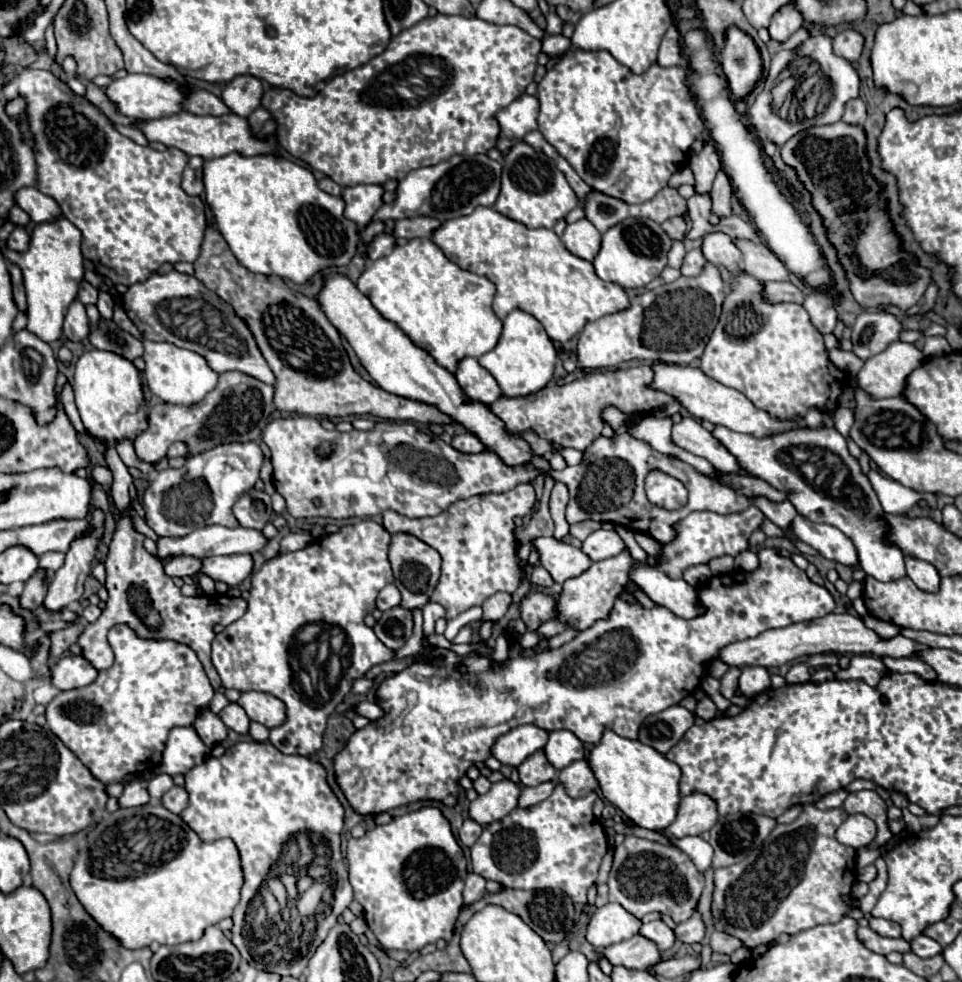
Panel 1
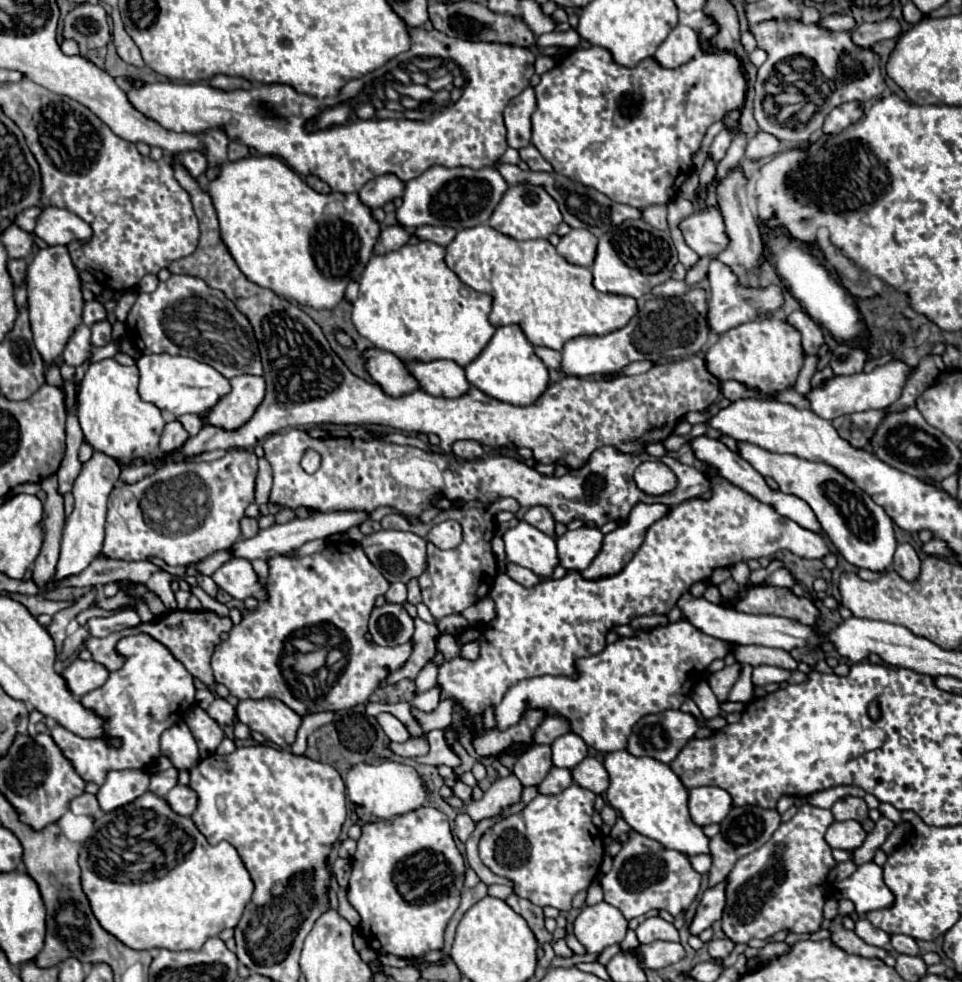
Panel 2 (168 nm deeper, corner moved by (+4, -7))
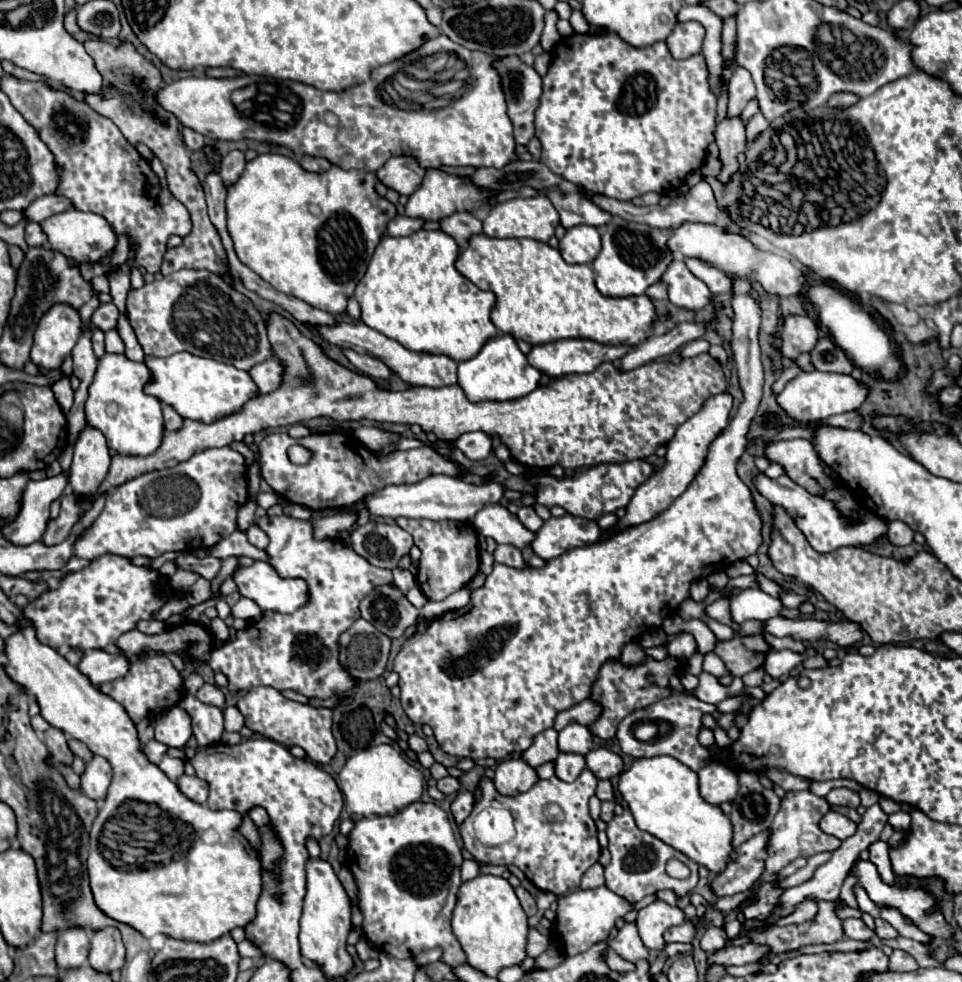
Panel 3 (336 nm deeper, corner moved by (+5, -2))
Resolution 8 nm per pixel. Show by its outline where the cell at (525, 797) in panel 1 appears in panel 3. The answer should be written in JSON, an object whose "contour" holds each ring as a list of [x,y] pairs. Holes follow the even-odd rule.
{"contour":[[[559,753],[555,759],[555,775],[561,781],[575,781],[577,775],[585,769],[585,759],[575,753]]]}

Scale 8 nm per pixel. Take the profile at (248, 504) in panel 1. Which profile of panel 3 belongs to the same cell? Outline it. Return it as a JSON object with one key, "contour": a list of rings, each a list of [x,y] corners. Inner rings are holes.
{"contour":[[[255,523],[249,525],[249,529],[247,529],[247,537],[249,537],[249,543],[255,545],[255,547],[259,547],[259,549],[265,549],[265,547],[269,545],[269,537],[267,537],[267,533],[261,531]]]}

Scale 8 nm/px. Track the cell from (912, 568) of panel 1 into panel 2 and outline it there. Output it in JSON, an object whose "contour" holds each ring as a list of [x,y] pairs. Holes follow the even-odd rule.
{"contour":[[[902,542],[898,544],[896,552],[894,552],[894,562],[892,568],[904,578],[904,580],[916,580],[920,574],[920,558],[916,554],[916,550],[908,544]]]}

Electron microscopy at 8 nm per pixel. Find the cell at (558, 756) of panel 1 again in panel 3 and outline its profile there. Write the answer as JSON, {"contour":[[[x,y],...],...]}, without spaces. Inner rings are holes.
{"contour":[[[567,725],[559,731],[559,751],[561,753],[579,753],[585,755],[593,747],[593,735],[583,725]]]}

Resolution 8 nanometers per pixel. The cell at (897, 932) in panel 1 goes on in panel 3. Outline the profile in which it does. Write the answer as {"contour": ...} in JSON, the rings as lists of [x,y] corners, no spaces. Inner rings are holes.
{"contour":[[[845,919],[843,921],[843,931],[847,937],[851,939],[863,939],[863,941],[869,941],[873,939],[877,933],[873,929],[869,929],[863,919]]]}

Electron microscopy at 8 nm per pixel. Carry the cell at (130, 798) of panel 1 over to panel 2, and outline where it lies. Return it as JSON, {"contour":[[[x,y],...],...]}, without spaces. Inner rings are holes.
{"contour":[[[110,770],[96,794],[98,804],[104,812],[130,804],[148,790],[148,782],[150,776],[144,770]]]}

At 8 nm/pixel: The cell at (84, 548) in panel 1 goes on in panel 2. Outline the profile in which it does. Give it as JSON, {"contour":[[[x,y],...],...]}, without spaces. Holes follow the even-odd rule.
{"contour":[[[94,452],[88,462],[82,464],[82,470],[74,482],[72,496],[74,496],[74,510],[66,520],[64,534],[62,534],[62,544],[60,544],[60,560],[56,566],[54,578],[66,578],[70,574],[80,574],[102,550],[104,542],[104,522],[106,522],[106,500],[118,482],[120,476],[120,464],[102,454]]]}

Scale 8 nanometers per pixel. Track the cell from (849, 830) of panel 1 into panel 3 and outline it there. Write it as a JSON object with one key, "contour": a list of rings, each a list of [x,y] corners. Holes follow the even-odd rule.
{"contour":[[[829,811],[823,819],[821,819],[821,823],[819,823],[819,827],[827,833],[827,835],[833,835],[833,837],[837,837],[837,839],[847,839],[847,837],[851,837],[855,831],[857,831],[857,825],[849,819],[849,817],[845,817],[843,813],[837,813],[837,811]]]}

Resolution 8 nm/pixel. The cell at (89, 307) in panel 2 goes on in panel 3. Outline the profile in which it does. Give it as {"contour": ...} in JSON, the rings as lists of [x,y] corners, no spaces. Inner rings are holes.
{"contour":[[[101,303],[95,309],[95,313],[91,315],[91,325],[99,327],[103,331],[109,331],[109,329],[117,327],[117,317],[119,317],[119,311],[113,303]]]}

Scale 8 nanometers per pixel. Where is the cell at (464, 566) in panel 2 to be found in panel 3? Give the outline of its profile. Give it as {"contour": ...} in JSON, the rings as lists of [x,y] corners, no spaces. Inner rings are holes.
{"contour":[[[397,517],[395,523],[407,529],[415,545],[421,549],[417,583],[429,601],[443,601],[453,591],[465,587],[479,571],[479,537],[471,523],[463,521],[429,521],[429,519],[405,519]]]}

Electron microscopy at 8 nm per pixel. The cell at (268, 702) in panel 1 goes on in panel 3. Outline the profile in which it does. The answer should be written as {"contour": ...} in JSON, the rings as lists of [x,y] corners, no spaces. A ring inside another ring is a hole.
{"contour":[[[257,687],[257,689],[247,691],[237,701],[237,709],[243,713],[245,725],[251,731],[255,731],[255,733],[259,733],[267,739],[273,739],[273,741],[277,741],[285,747],[299,745],[319,765],[329,763],[333,759],[335,751],[337,751],[337,745],[335,745],[333,733],[331,733],[333,721],[331,721],[329,709],[317,709],[317,707],[311,707],[311,705],[301,705],[297,701],[285,699],[273,687]]]}

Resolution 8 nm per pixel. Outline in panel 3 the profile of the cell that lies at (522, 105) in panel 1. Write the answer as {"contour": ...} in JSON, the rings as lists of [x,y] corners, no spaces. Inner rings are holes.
{"contour":[[[503,57],[495,63],[501,73],[501,85],[507,95],[507,113],[513,121],[517,145],[527,145],[533,137],[533,113],[541,97],[541,77],[519,57]]]}

